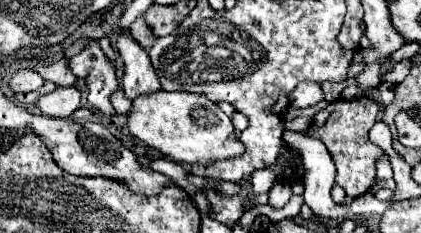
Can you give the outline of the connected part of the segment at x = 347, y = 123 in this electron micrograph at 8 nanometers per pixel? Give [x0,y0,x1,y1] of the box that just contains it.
[307,96,385,196]

